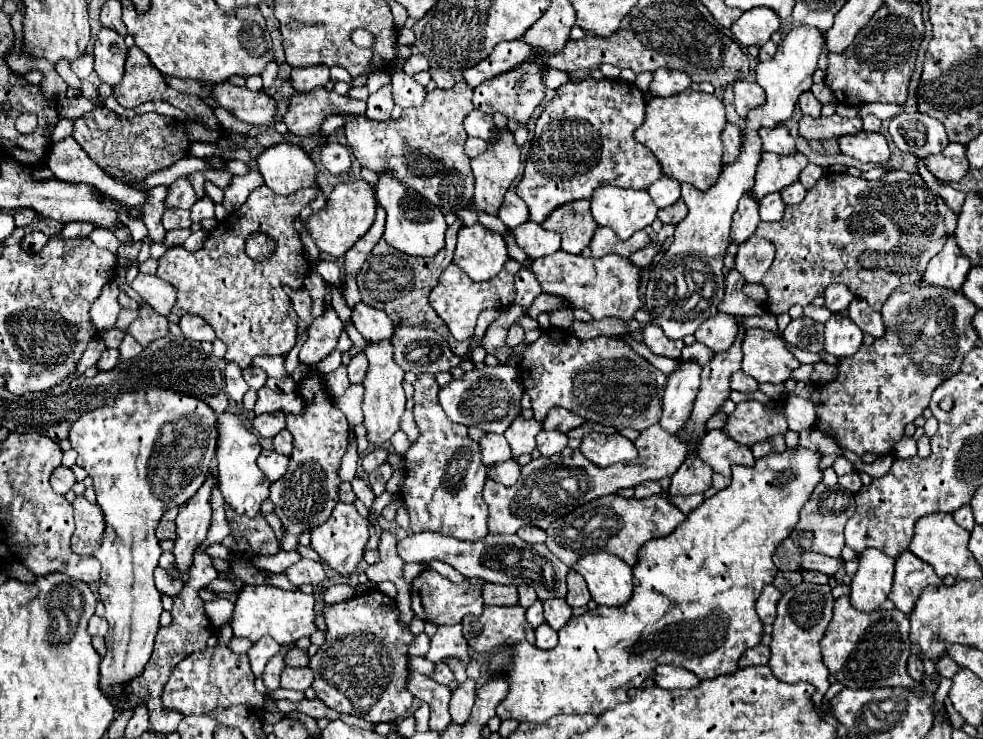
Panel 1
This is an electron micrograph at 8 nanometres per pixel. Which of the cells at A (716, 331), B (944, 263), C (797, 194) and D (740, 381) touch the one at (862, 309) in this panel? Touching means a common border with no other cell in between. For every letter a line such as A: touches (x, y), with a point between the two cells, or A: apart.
A: apart
B: apart
C: apart
D: apart

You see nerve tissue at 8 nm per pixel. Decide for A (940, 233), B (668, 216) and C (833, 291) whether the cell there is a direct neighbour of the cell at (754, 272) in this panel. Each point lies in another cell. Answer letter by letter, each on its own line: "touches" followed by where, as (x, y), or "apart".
A: touches (774, 254)
B: apart
C: apart

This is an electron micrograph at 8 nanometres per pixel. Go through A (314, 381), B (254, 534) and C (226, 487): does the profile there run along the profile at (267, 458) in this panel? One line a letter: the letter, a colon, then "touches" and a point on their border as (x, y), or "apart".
A: touches (284, 472)
B: apart
C: touches (261, 469)

